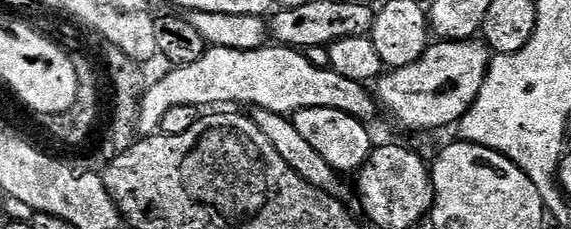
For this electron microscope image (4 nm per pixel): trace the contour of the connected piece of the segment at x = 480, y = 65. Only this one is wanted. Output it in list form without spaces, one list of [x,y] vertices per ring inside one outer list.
[[[434,41],[415,64],[382,73],[375,83],[376,101],[384,113],[386,110],[409,130],[441,130],[452,122],[460,123],[471,104],[475,104],[490,61],[491,51],[484,41]]]

